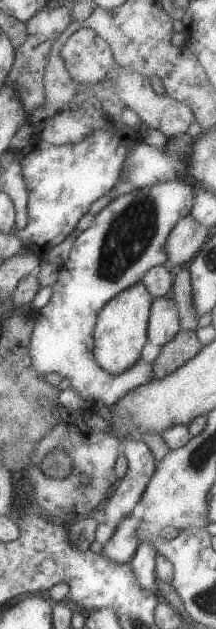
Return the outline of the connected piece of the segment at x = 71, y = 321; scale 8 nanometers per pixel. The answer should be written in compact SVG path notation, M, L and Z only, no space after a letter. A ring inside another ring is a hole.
M170 180L142 186L127 194L110 200L90 223L87 230L74 239L68 258L58 265L57 280L51 285L52 294L48 302L39 310L32 311L34 322L32 337L29 339L29 356L38 373L45 375L50 371L69 379L69 388L79 395L85 405L85 414L100 414L118 401L127 391L134 390L140 384L146 384L153 377L153 363L138 358L121 374L109 374L96 363L93 347L93 327L102 306L110 301L119 291L141 281L141 277L156 266L167 265L165 241L170 230L184 215L188 215L194 196L190 186L183 180Z

